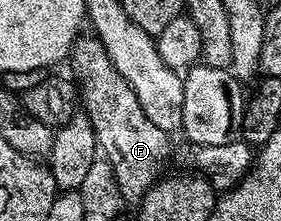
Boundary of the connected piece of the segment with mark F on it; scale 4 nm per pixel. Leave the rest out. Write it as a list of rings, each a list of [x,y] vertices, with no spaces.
[[[86,34],[75,39],[68,63],[74,66],[73,78],[80,88],[80,103],[86,106],[83,107],[84,114],[90,118],[98,151],[116,173],[116,185],[122,195],[122,202],[137,205],[150,187],[163,178],[165,171],[162,170],[170,159],[171,136],[144,117],[144,109],[140,109],[136,93],[132,93],[132,87],[124,81],[124,77],[120,77],[101,40],[93,34]]]

